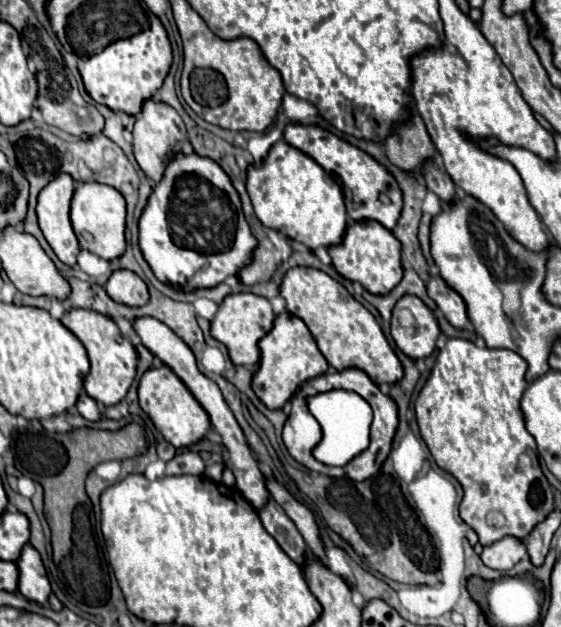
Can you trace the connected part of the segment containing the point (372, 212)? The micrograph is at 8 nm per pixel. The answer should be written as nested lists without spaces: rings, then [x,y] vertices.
[[[288,124],[284,130],[284,140],[310,156],[314,162],[318,162],[328,174],[332,174],[344,192],[344,202],[348,216],[352,220],[376,220],[384,228],[392,230],[398,222],[398,216],[402,212],[402,192],[396,184],[396,180],[386,172],[382,164],[378,164],[372,156],[366,156],[360,148],[340,140],[328,130],[322,130],[318,126],[302,126],[302,124]]]

